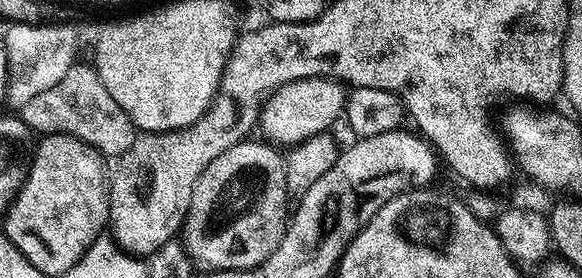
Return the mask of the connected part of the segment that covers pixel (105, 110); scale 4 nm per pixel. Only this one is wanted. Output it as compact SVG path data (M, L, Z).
M74 64L68 75L64 75L64 79L60 79L60 83L49 91L48 100L58 112L54 117L58 124L55 125L57 132L66 133L69 137L91 145L95 153L103 158L117 159L133 147L134 140L140 136L139 130L134 120L124 111L124 107L120 107L120 103L116 103L116 99L108 95L108 87L104 87L97 69L89 64L82 64Z

